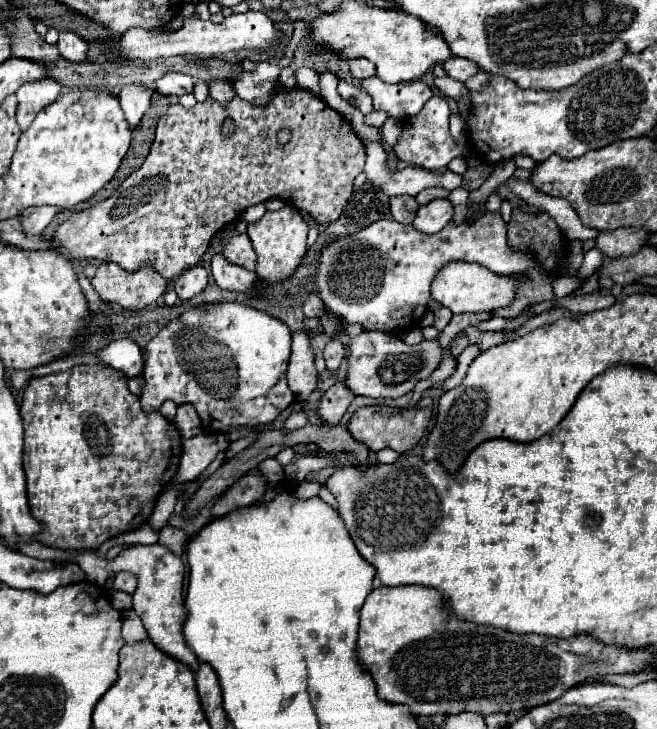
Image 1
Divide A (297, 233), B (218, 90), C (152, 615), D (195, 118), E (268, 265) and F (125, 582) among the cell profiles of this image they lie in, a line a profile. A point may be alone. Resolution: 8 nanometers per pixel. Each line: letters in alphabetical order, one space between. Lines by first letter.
A E
B
C
D
F

